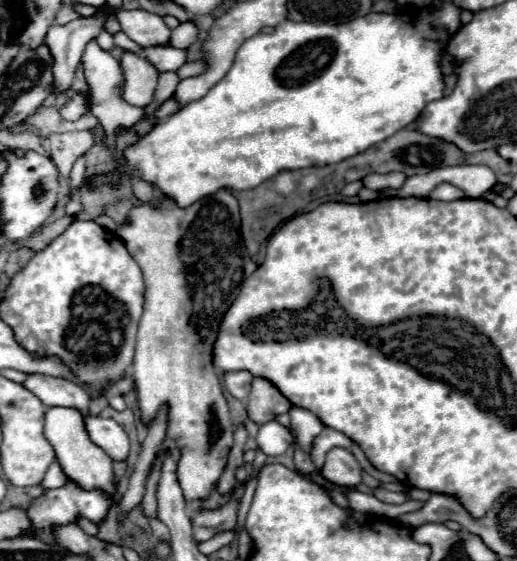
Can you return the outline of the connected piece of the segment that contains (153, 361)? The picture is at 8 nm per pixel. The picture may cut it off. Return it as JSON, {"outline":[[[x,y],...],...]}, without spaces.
{"outline":[[[224,189],[188,209],[176,207],[166,197],[160,199],[160,209],[150,205],[134,207],[128,223],[118,227],[116,235],[140,265],[146,283],[144,315],[138,327],[132,367],[142,423],[150,425],[162,405],[168,407],[164,447],[152,463],[142,497],[146,517],[156,517],[156,491],[170,443],[180,451],[176,475],[188,503],[208,499],[224,473],[234,425],[214,371],[214,343],[220,321],[238,297],[238,287],[246,273],[246,247],[240,235],[238,201]]]}

